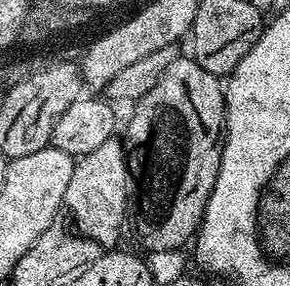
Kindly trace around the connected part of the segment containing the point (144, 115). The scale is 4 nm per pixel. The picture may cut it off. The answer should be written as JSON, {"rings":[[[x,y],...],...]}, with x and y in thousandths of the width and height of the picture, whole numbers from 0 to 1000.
{"rings":[[[621,199],[541,269],[541,297],[528,297],[500,339],[466,350],[448,388],[431,483],[438,608],[459,643],[459,692],[438,727],[445,808],[507,885],[641,867],[641,850],[648,860],[686,804],[700,734],[748,633],[755,531],[783,423],[772,294],[759,266],[693,241],[666,199]]]}

